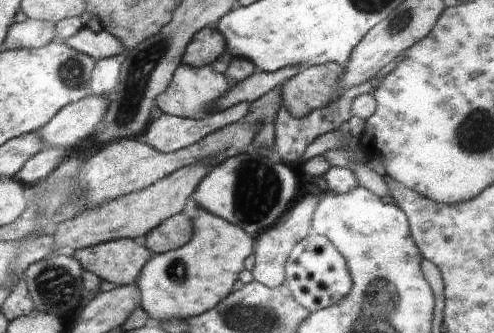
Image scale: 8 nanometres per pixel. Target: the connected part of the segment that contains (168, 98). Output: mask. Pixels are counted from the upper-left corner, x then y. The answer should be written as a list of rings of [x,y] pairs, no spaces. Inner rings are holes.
[[[181,63],[168,89],[157,97],[156,105],[160,107],[163,114],[201,120],[214,113],[217,103],[227,95],[229,89],[225,75],[215,72],[211,66],[198,68]]]

